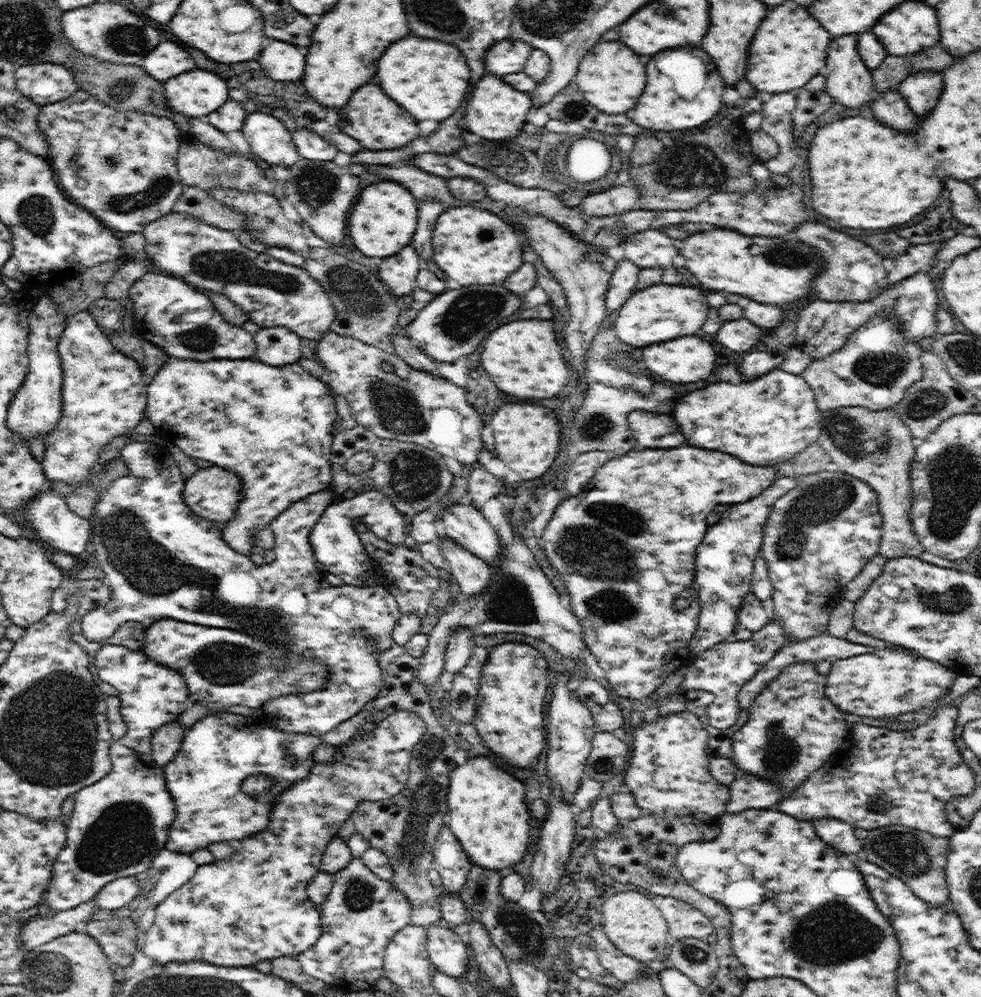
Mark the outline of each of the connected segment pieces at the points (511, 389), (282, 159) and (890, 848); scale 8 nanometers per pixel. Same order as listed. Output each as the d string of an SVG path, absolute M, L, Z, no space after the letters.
M516 320L506 326L500 326L494 334L490 334L482 350L482 366L500 390L504 390L506 394L514 394L518 398L552 398L568 382L568 366L564 356L560 354L558 340L550 320Z
M270 114L248 115L241 132L252 153L264 160L267 167L282 165L290 168L300 157L292 133Z
M892 824L868 830L867 837L862 841L868 862L884 868L892 876L900 877L924 902L932 906L948 904L949 890L945 869L950 846L949 838L934 836L930 832L922 832L900 824Z

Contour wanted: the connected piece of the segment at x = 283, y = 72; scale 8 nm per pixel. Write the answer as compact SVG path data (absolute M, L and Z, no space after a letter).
M274 40L262 50L260 64L270 78L288 82L288 80L303 78L306 56L300 54L300 50L296 46L292 46L288 42Z

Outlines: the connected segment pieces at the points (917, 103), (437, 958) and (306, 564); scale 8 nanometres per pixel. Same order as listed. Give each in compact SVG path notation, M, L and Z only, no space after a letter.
M931 70L911 72L901 80L899 93L910 106L910 110L918 116L928 114L932 106L936 106L942 94L942 74Z
M428 925L425 927L427 932L427 951L432 964L440 972L445 972L451 977L463 976L469 963L469 947L465 941L463 932L456 932L449 927Z
M128 441L121 451L121 458L127 463L129 474L116 479L112 483L110 489L106 489L95 504L96 508L93 516L90 519L92 527L91 532L93 535L92 542L94 544L94 554L98 564L102 566L105 574L105 581L109 584L111 591L110 602L104 607L92 609L81 619L81 632L88 640L98 642L106 641L112 637L116 630L123 624L128 622L136 622L148 628L156 622L164 619L188 622L191 624L198 624L201 626L212 626L214 629L228 629L236 630L238 633L250 635L252 638L258 640L265 640L265 642L273 642L277 646L284 646L284 651L288 651L294 657L304 657L310 661L320 661L322 665L328 667L328 682L324 685L322 690L308 691L305 693L296 693L289 695L282 695L278 698L268 699L261 706L262 719L272 729L285 731L286 733L299 733L310 734L316 737L322 737L328 734L330 730L337 728L342 722L351 720L356 716L371 700L376 698L379 690L383 685L382 670L378 662L380 662L380 652L390 650L394 644L392 632L401 618L399 605L392 597L388 590L384 589L381 585L358 587L353 585L331 586L324 578L324 573L320 571L314 563L317 561L314 554L314 549L310 544L310 533L316 526L320 517L324 514L326 507L333 502L333 499L339 499L336 492L330 489L319 490L318 492L309 494L307 497L301 498L299 501L291 504L283 513L280 513L269 525L275 534L274 547L272 550L276 554L273 562L265 563L263 565L256 565L250 561L248 555L236 552L223 537L223 532L213 525L213 522L206 520L191 511L191 508L185 503L183 497L183 488L185 487L185 478L182 476L181 470L178 468L177 462L169 453L169 449L153 442L139 442Z

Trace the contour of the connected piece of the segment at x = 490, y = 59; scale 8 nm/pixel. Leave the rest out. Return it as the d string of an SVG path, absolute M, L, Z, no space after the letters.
M507 38L508 40L496 42L488 48L484 56L486 72L504 76L504 74L512 74L525 69L526 61L534 49L533 46L523 40Z

